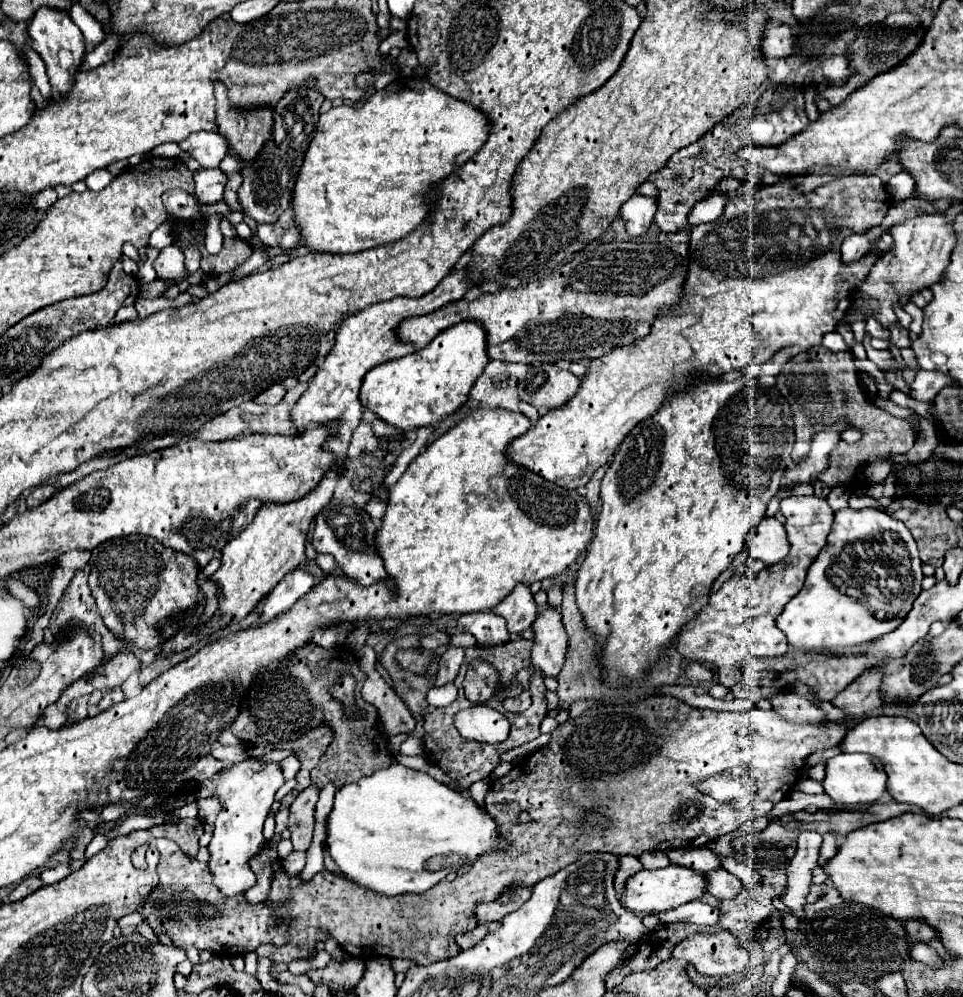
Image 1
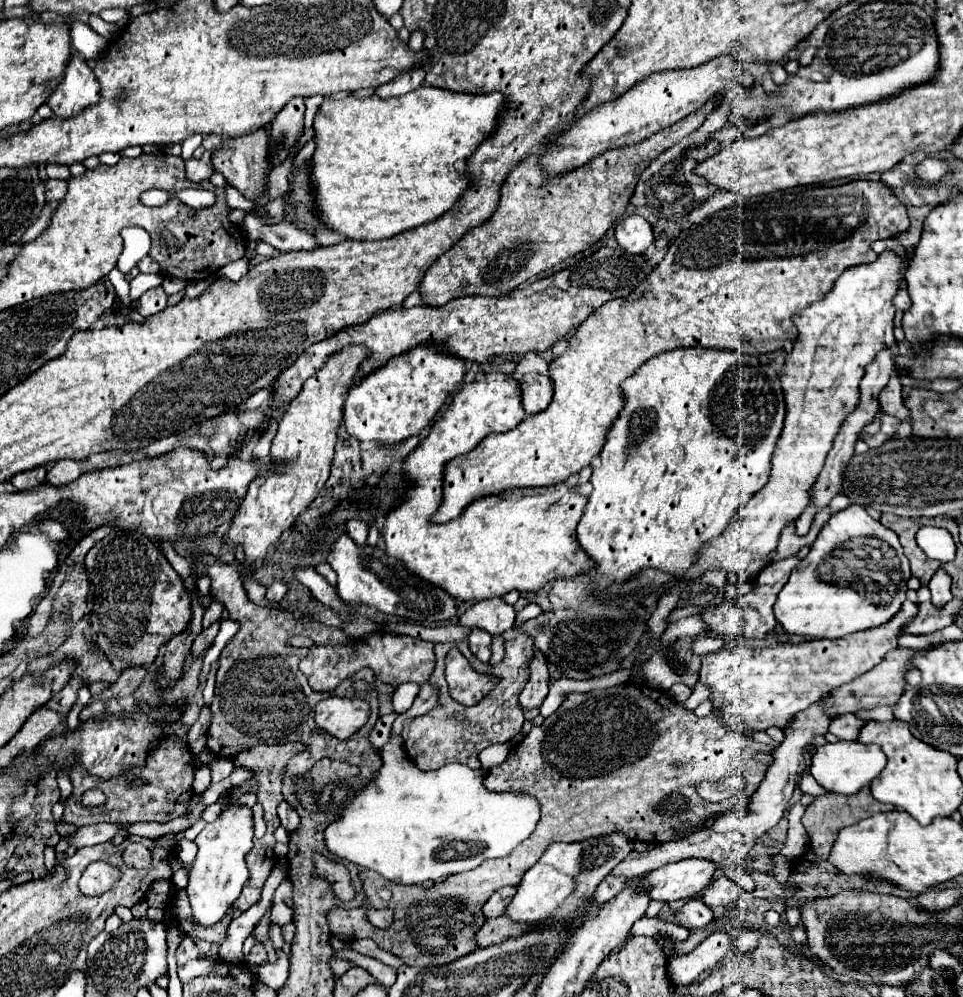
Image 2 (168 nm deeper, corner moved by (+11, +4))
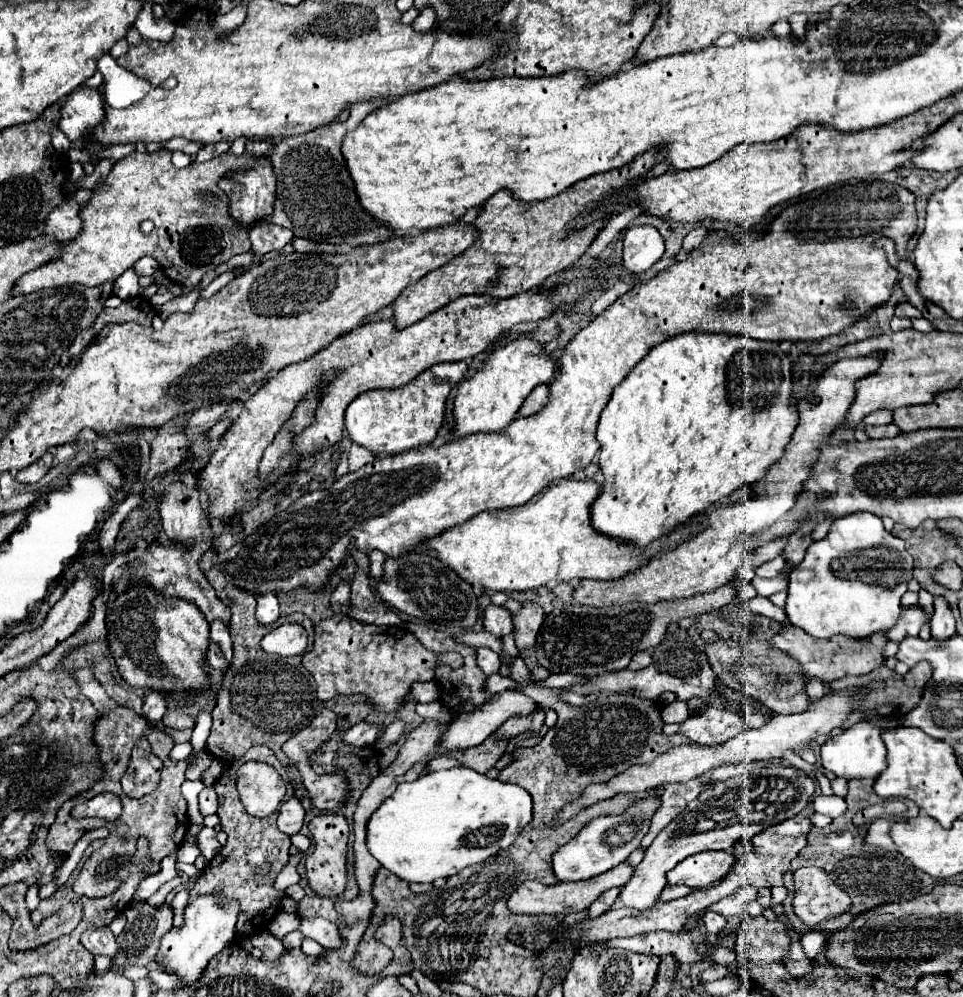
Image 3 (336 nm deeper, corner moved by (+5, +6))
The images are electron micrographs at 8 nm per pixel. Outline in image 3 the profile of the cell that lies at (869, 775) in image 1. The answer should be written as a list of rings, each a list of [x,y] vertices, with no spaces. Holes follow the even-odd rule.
[[[856,723],[850,729],[846,729],[842,735],[830,737],[822,745],[822,767],[832,771],[836,777],[842,777],[846,781],[850,779],[876,779],[888,765],[886,761],[886,745],[880,737],[880,729],[874,723]]]

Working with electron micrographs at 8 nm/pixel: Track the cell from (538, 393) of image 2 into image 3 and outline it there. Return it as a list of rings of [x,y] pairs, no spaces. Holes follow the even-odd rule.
[[[540,383],[534,387],[534,391],[526,397],[524,405],[520,407],[520,415],[522,417],[528,417],[528,415],[534,415],[538,411],[542,411],[542,407],[546,407],[548,403],[548,383]]]

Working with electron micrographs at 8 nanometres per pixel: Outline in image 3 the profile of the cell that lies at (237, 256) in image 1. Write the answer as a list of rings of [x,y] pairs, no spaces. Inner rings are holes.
[[[162,149],[160,153],[132,151],[128,157],[114,163],[112,171],[106,177],[100,177],[100,181],[92,189],[88,203],[84,203],[84,207],[80,209],[82,231],[78,233],[78,237],[72,239],[70,243],[62,245],[62,255],[58,259],[52,259],[52,261],[44,263],[42,267],[22,275],[16,281],[16,285],[12,287],[12,295],[30,295],[30,293],[42,291],[46,287],[60,287],[60,285],[72,285],[72,283],[96,287],[106,281],[118,279],[122,275],[122,271],[132,267],[144,255],[154,257],[170,281],[184,285],[184,287],[198,285],[200,279],[208,271],[214,271],[216,267],[226,263],[230,257],[250,249],[248,229],[242,227],[238,221],[234,221],[234,217],[230,215],[228,201],[226,201],[228,195],[218,187],[218,181],[224,175],[228,175],[230,171],[252,167],[252,163],[254,163],[254,157],[246,157],[246,155],[236,157],[232,153],[224,153],[206,163],[190,163],[188,167],[178,169],[172,165],[172,151],[168,151],[168,149]],[[204,189],[214,191],[220,197],[220,201],[214,207],[204,205],[200,201],[198,193]],[[144,219],[152,219],[156,225],[150,237],[144,237],[138,229],[138,225]]]

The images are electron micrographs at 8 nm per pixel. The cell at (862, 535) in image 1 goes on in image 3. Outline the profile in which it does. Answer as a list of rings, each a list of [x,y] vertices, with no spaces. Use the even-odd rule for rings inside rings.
[[[852,513],[852,515],[846,515],[842,519],[836,519],[828,531],[828,535],[820,541],[814,541],[810,547],[808,547],[808,553],[806,557],[798,563],[798,567],[792,569],[790,573],[790,585],[788,585],[788,599],[786,599],[786,617],[792,625],[804,629],[808,635],[812,637],[834,637],[834,635],[854,635],[854,637],[862,637],[862,635],[870,635],[874,631],[888,631],[890,627],[894,627],[894,623],[898,621],[900,617],[900,611],[902,611],[902,595],[908,591],[908,581],[912,579],[912,557],[908,555],[908,551],[904,549],[904,541],[894,537],[892,533],[888,533],[882,525],[882,519],[872,515],[872,513]]]

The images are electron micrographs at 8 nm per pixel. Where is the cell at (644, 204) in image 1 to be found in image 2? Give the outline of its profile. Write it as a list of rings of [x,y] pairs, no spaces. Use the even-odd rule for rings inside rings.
[[[630,215],[616,225],[616,241],[618,245],[632,255],[644,255],[646,249],[654,243],[652,227],[640,215]]]

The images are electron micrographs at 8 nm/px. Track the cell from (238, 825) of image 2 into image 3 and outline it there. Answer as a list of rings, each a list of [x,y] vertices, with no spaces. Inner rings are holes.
[[[218,891],[196,897],[184,913],[184,925],[180,929],[170,929],[162,937],[162,947],[158,951],[158,963],[166,965],[168,971],[176,971],[182,981],[196,981],[208,961],[228,947],[236,935],[238,903],[234,899],[222,899]]]

